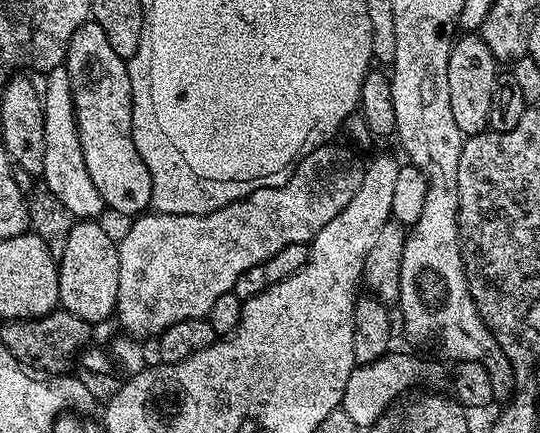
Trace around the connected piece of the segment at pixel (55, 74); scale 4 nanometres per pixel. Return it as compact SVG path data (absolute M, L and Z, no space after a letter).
M65 67L50 69L45 80L46 88L44 84L44 103L42 105L42 113L44 114L44 170L40 179L47 183L51 194L62 202L75 218L97 221L98 215L104 212L104 205L100 198L100 190L96 190L92 178L88 175L88 166L84 166L84 150L80 146L78 123L74 117L74 99L70 96L70 79Z

